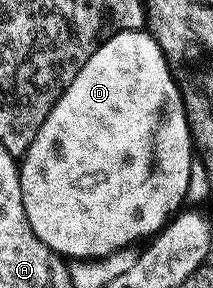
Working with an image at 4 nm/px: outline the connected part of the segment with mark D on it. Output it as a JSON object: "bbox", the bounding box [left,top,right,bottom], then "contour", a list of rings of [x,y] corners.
{"bbox":[19,31,194,261],"contour":[[[147,31],[116,32],[109,40],[99,44],[90,54],[90,62],[78,70],[74,82],[58,98],[58,102],[50,110],[46,122],[38,130],[34,142],[22,157],[19,165],[20,185],[22,186],[22,206],[26,210],[26,218],[38,234],[38,238],[51,252],[59,256],[71,258],[73,261],[97,260],[114,252],[131,249],[135,240],[147,241],[156,235],[169,219],[181,211],[184,195],[188,192],[188,183],[192,180],[192,160],[194,164],[194,141],[188,128],[188,114],[184,109],[184,96],[172,71],[168,69],[168,59],[162,54],[156,39]]]}

